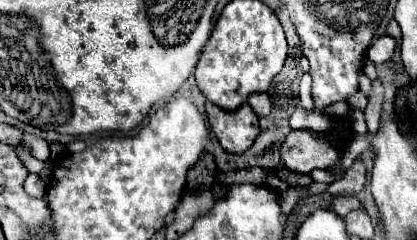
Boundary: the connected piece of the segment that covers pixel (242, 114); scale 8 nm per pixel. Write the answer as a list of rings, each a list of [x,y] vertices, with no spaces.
[[[206,101],[206,115],[220,145],[228,153],[244,153],[260,133],[258,117],[246,103],[236,111],[226,111]]]

